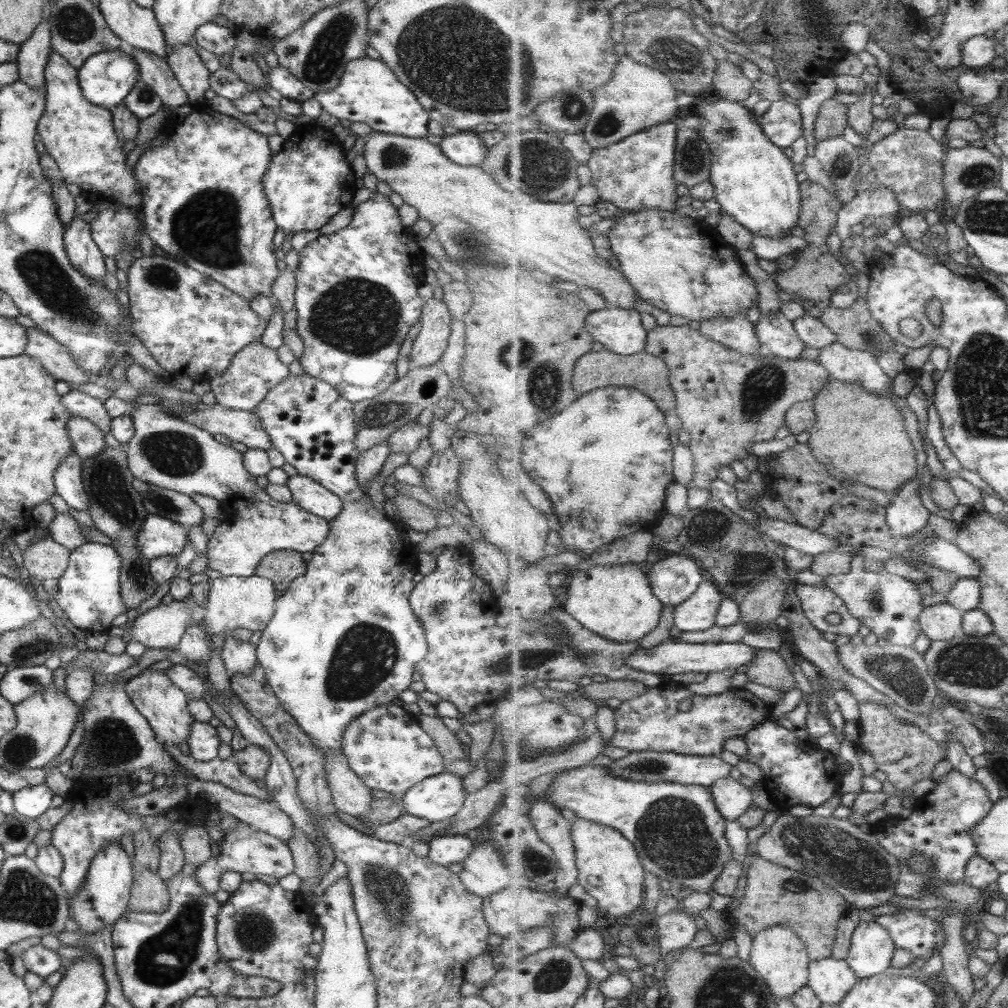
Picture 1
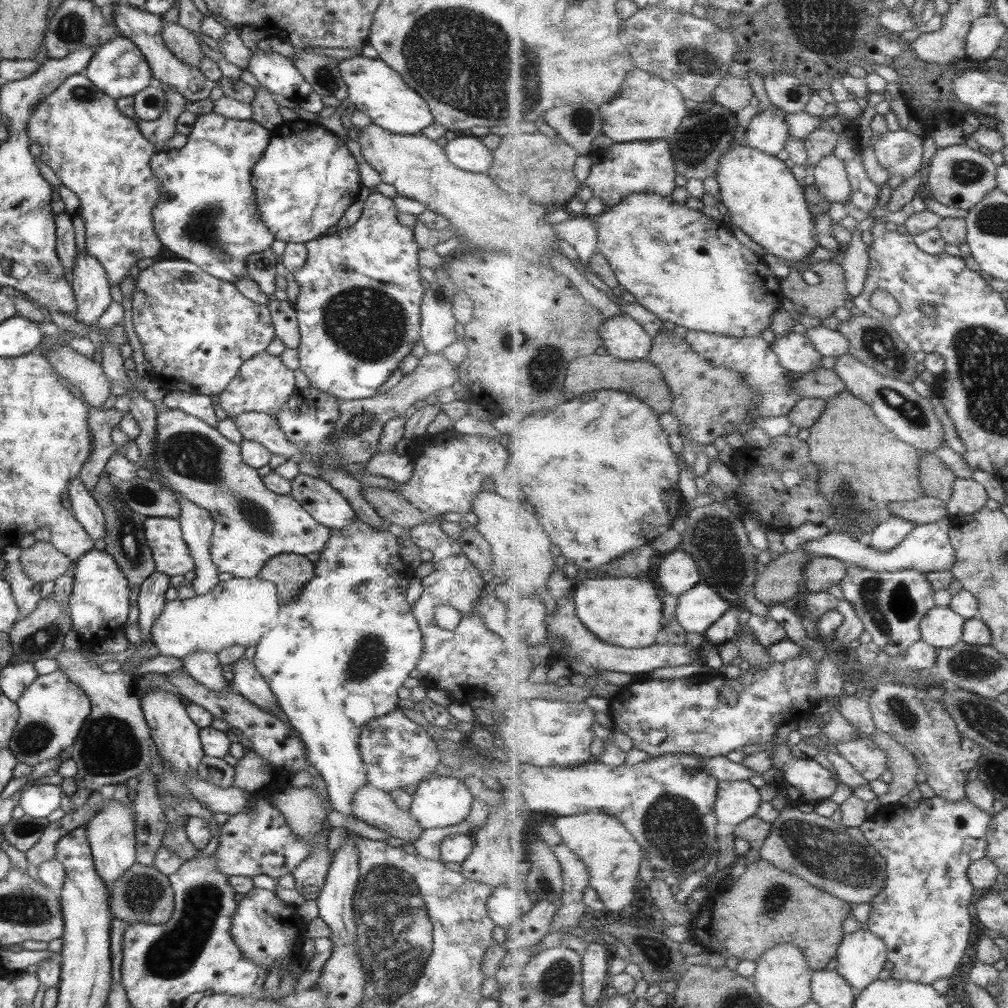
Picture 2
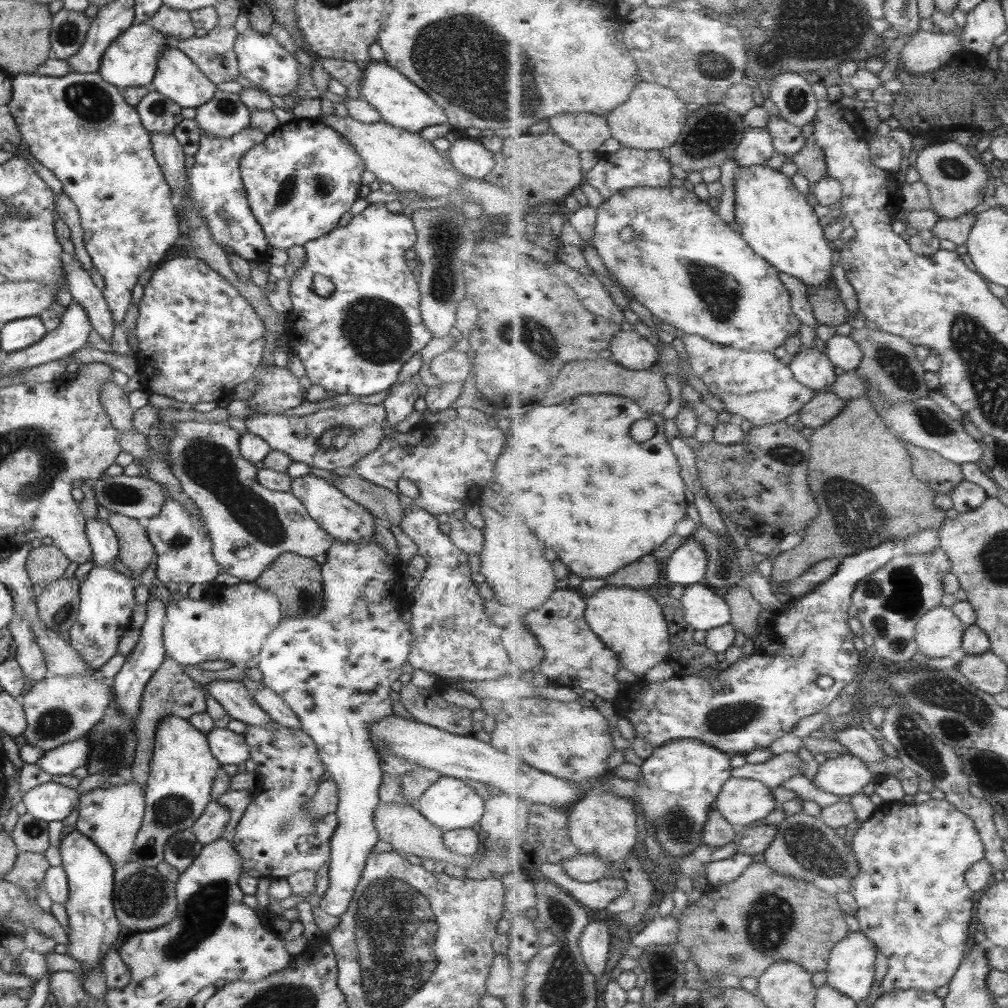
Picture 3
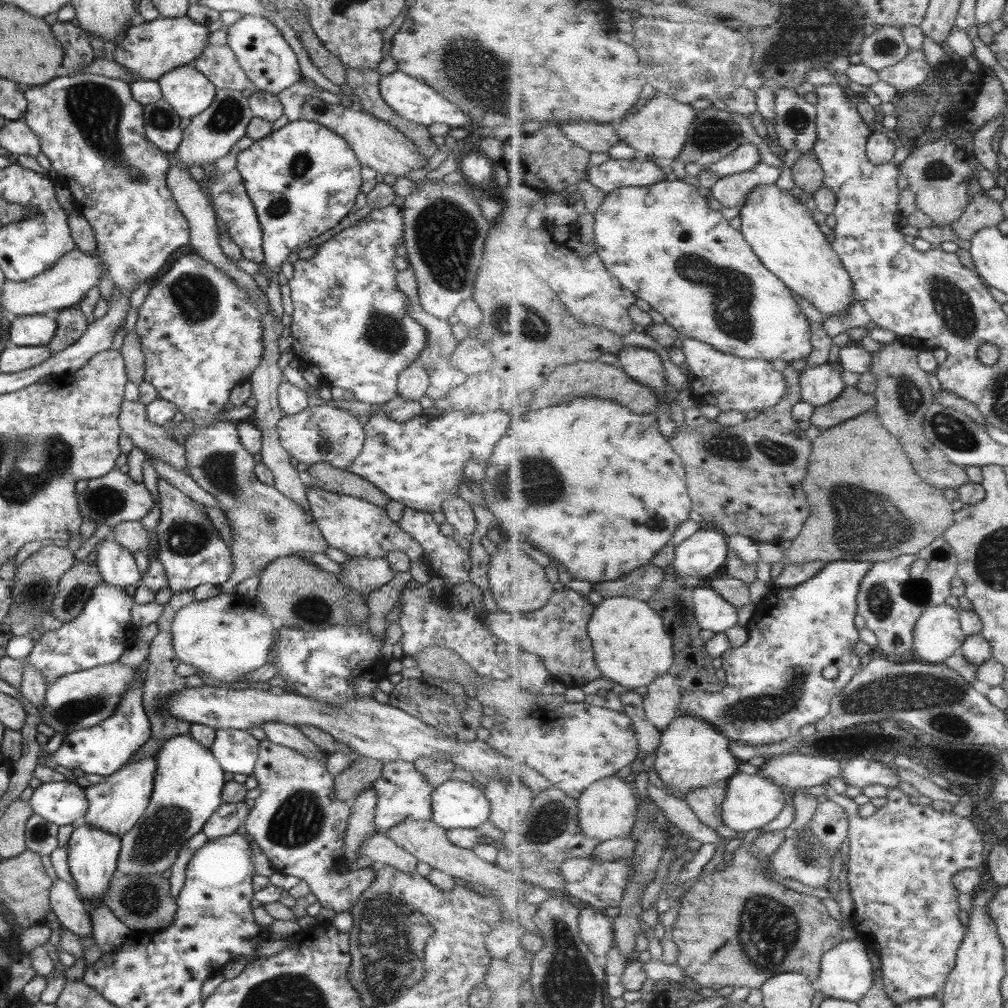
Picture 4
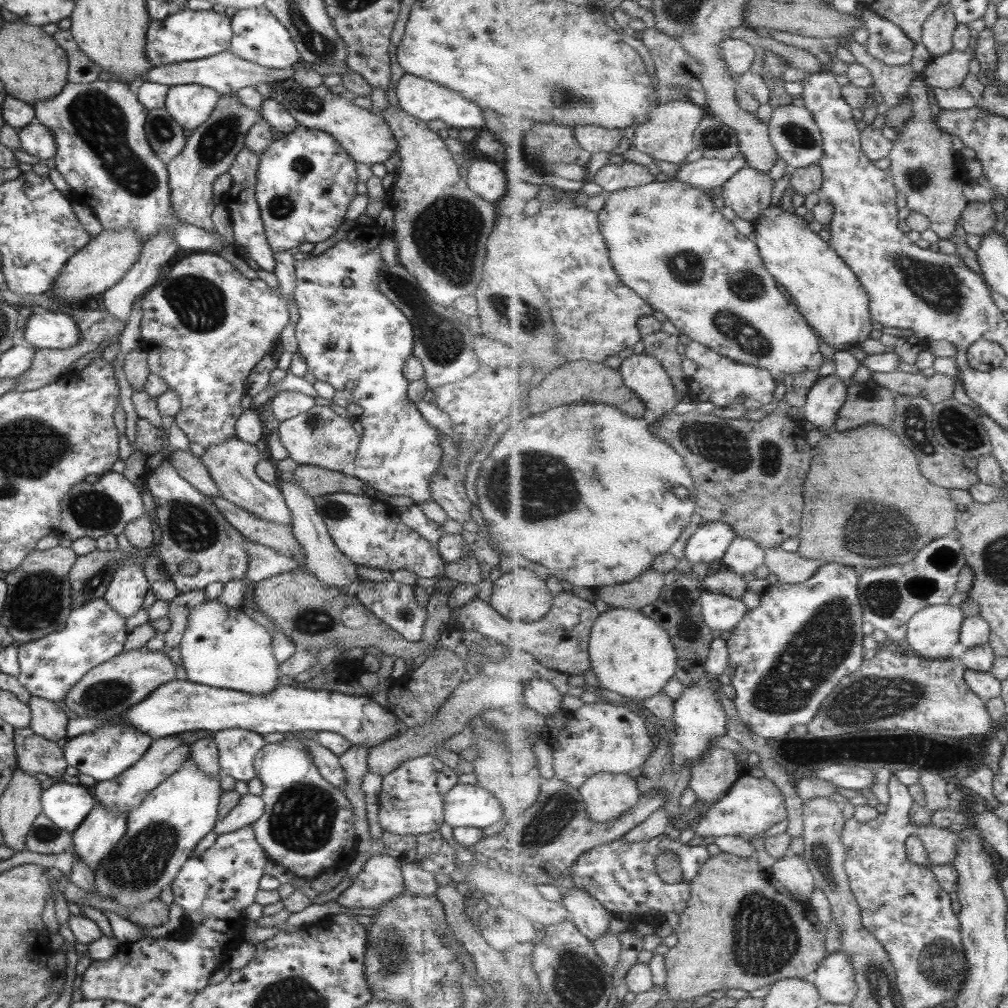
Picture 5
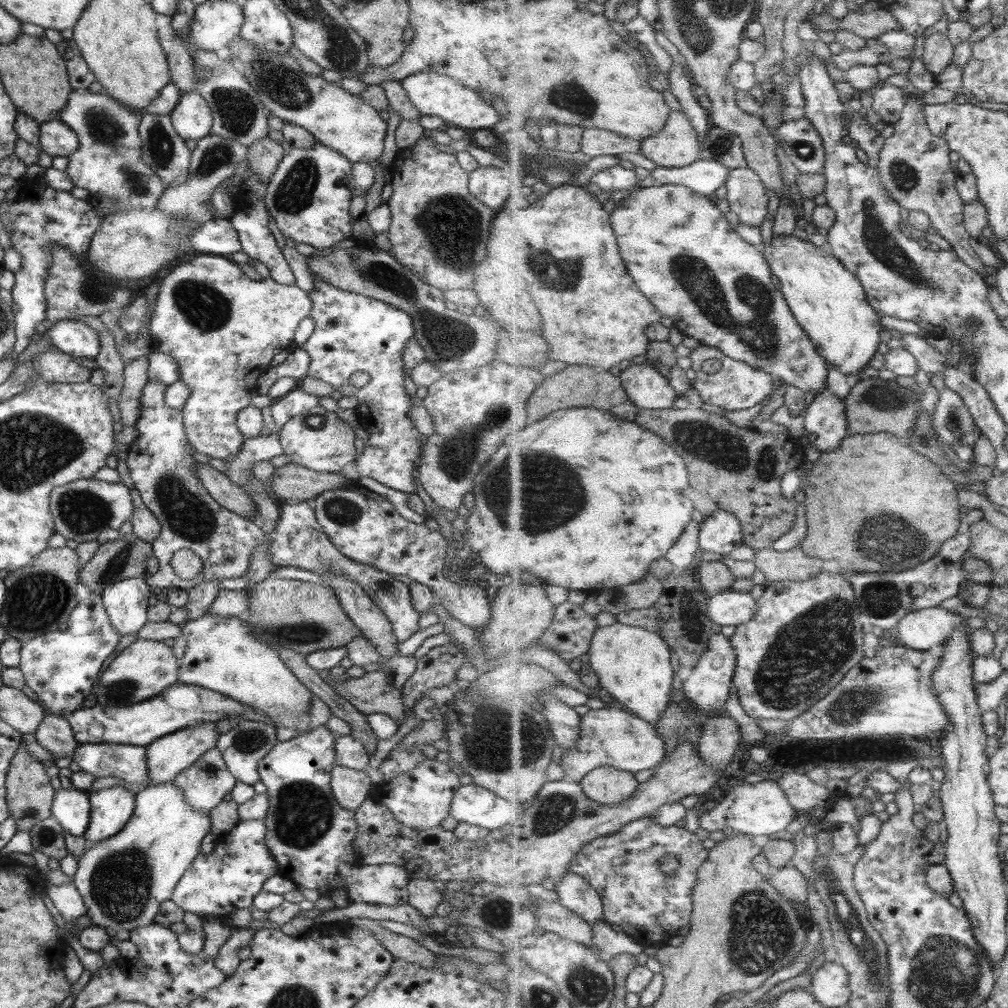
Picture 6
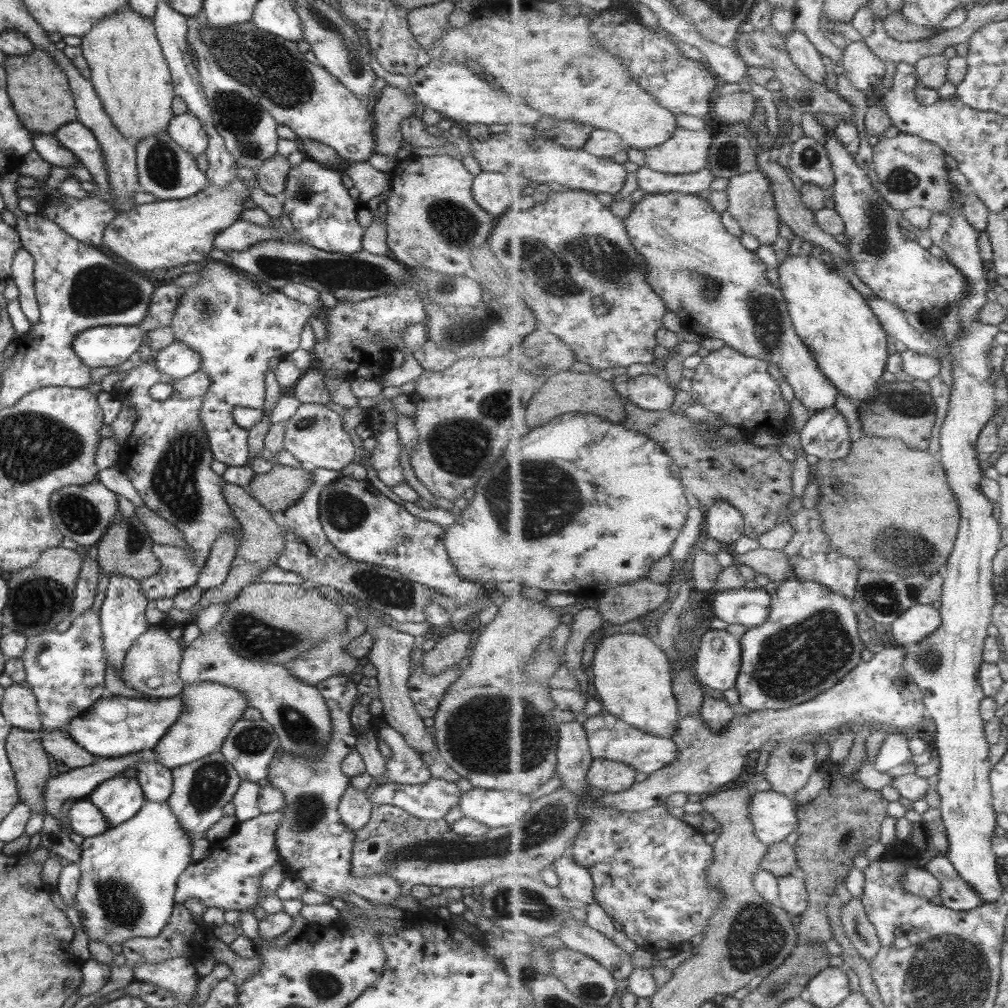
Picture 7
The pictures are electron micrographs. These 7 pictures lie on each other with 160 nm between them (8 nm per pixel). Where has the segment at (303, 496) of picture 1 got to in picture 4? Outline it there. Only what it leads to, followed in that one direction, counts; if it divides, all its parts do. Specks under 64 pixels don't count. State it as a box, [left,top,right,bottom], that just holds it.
[304,484,427,565]

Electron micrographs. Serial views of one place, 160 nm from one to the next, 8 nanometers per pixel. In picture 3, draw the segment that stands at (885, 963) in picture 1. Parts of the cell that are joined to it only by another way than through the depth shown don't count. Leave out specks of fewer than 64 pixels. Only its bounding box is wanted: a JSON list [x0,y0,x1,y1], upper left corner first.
[827,931,880,1002]

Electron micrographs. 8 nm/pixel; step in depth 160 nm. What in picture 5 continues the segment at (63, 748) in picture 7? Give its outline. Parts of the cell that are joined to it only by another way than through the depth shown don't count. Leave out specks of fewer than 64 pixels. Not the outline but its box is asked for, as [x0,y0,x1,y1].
[26,696,68,744]

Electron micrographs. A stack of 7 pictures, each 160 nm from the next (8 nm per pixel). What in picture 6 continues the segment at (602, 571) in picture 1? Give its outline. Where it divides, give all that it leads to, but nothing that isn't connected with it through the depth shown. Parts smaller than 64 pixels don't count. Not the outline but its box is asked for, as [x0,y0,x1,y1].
[589,620,677,724]

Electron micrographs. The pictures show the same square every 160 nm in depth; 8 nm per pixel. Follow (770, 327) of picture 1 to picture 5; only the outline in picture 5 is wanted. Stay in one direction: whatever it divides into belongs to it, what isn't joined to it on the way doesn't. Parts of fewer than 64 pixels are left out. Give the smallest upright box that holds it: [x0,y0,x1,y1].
[803,373,849,428]

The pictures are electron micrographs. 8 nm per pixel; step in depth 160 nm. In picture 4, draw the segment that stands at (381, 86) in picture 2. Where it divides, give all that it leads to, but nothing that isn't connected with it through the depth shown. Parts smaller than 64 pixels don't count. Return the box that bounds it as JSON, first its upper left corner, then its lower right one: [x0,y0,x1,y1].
[378,70,468,128]

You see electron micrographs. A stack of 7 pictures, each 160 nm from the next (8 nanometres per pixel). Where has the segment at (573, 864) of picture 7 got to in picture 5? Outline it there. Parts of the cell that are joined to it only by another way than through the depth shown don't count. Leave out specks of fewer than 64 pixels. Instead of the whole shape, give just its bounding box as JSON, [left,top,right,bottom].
[563,888,616,941]

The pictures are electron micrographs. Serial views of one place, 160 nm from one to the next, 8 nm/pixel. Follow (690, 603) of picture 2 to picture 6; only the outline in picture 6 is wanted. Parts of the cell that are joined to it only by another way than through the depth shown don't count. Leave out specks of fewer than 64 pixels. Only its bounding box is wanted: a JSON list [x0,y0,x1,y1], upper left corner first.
[708,590,757,626]

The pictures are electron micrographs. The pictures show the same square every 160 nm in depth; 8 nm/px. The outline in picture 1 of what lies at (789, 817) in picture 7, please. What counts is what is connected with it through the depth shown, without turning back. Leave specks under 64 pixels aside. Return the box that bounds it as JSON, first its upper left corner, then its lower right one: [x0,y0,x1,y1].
[711,778,753,820]

